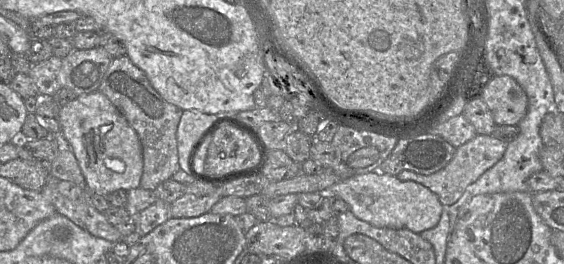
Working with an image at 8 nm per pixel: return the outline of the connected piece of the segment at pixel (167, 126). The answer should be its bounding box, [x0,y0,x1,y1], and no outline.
[98,55,183,190]

